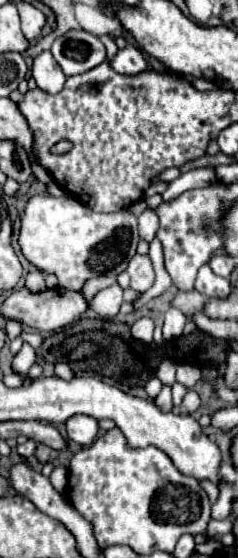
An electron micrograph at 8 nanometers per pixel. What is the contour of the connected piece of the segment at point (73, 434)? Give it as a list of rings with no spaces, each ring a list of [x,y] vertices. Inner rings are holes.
[[[75,414],[67,420],[67,438],[77,442],[79,446],[91,446],[97,436],[97,430],[97,420],[87,414]]]

